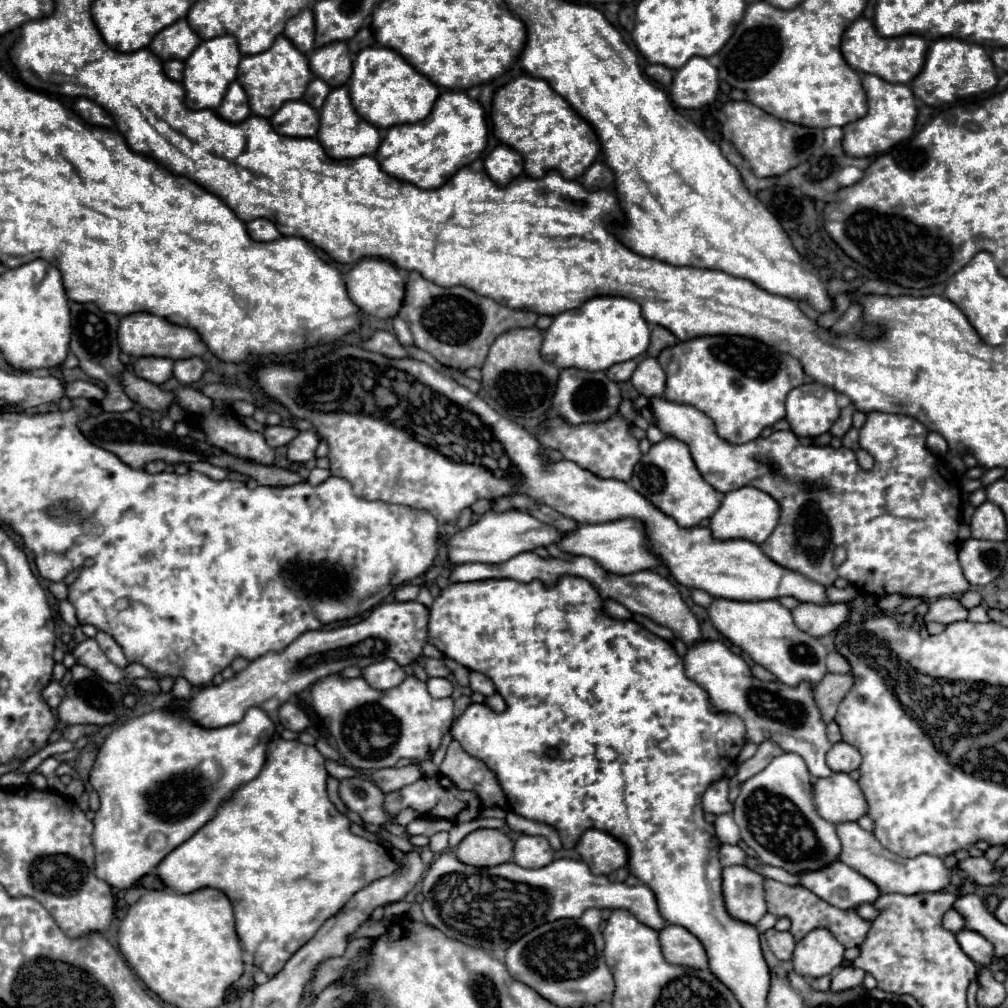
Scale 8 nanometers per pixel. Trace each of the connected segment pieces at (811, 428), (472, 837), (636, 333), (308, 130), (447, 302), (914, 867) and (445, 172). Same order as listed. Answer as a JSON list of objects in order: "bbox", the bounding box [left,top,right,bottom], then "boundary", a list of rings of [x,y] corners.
[{"bbox":[787,384,839,438],"boundary":[[[803,384],[787,396],[787,422],[795,436],[815,438],[833,426],[839,418],[835,390],[823,384]]]},{"bbox":[455,830,513,868],"boundary":[[[475,830],[455,850],[457,860],[475,868],[505,864],[513,858],[513,842],[501,830]]]},{"bbox":[543,296,649,372],"boundary":[[[601,296],[583,304],[583,308],[561,312],[543,334],[543,360],[557,368],[583,368],[587,372],[601,372],[625,360],[633,360],[647,352],[649,326],[641,316],[635,300]]]},{"bbox":[271,100,319,138],"boundary":[[[295,100],[283,104],[283,108],[271,118],[271,124],[275,124],[275,132],[283,132],[283,136],[315,138],[319,130],[319,112],[307,102]]]},{"bbox":[399,272,537,370],"boundary":[[[409,272],[405,302],[399,318],[409,324],[417,348],[427,350],[449,368],[467,370],[483,366],[483,360],[487,358],[487,348],[491,348],[495,336],[501,336],[511,328],[533,328],[537,314],[529,310],[513,310],[501,306],[495,300],[479,296],[463,286],[443,288],[425,280],[419,272]]]},{"bbox":[837,822,949,894],"boundary":[[[841,822],[837,824],[837,836],[841,840],[839,860],[849,868],[855,868],[859,874],[869,878],[879,886],[881,892],[899,892],[899,894],[919,894],[919,892],[937,892],[949,886],[949,868],[945,868],[943,860],[929,854],[919,854],[915,858],[895,856],[891,850],[883,848],[879,840],[857,826],[857,822]]]},{"bbox":[377,92,487,188],"boundary":[[[443,92],[427,120],[389,128],[377,150],[377,160],[389,176],[407,180],[419,188],[439,188],[439,184],[445,184],[459,168],[475,162],[485,146],[487,124],[481,104],[465,92]]]}]

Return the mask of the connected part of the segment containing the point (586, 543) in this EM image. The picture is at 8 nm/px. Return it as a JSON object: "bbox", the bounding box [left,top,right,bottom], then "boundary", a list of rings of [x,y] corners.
{"bbox":[559,520,659,574],"boundary":[[[615,520],[605,524],[581,524],[573,532],[567,532],[559,542],[559,550],[571,556],[587,556],[595,560],[603,570],[615,574],[631,574],[639,570],[649,570],[659,564],[659,560],[649,552],[645,542],[643,524],[637,520]]]}

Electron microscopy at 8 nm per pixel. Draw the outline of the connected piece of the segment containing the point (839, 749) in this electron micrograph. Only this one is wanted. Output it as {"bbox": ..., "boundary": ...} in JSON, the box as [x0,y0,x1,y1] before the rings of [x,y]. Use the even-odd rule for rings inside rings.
{"bbox":[827,742,861,772],"boundary":[[[837,742],[827,752],[827,766],[833,772],[851,772],[851,770],[857,770],[859,764],[861,764],[859,750],[847,742]]]}

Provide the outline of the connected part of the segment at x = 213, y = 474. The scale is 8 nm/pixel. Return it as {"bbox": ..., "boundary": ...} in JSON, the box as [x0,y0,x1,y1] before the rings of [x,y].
{"bbox":[189,462,227,480],"boundary":[[[195,462],[195,464],[189,464],[189,468],[195,470],[195,472],[205,474],[205,476],[209,476],[209,478],[213,478],[213,480],[225,480],[225,478],[227,478],[227,470],[217,468],[217,466],[213,466],[213,464],[207,464],[207,462]]]}

